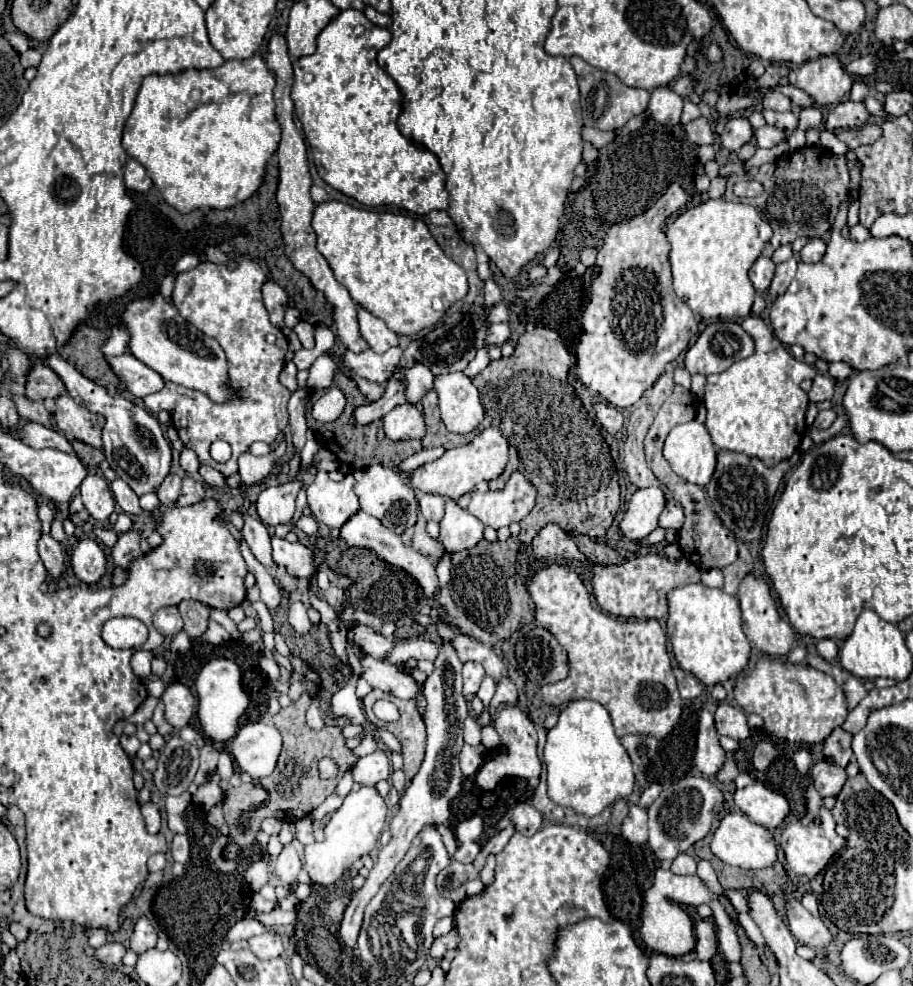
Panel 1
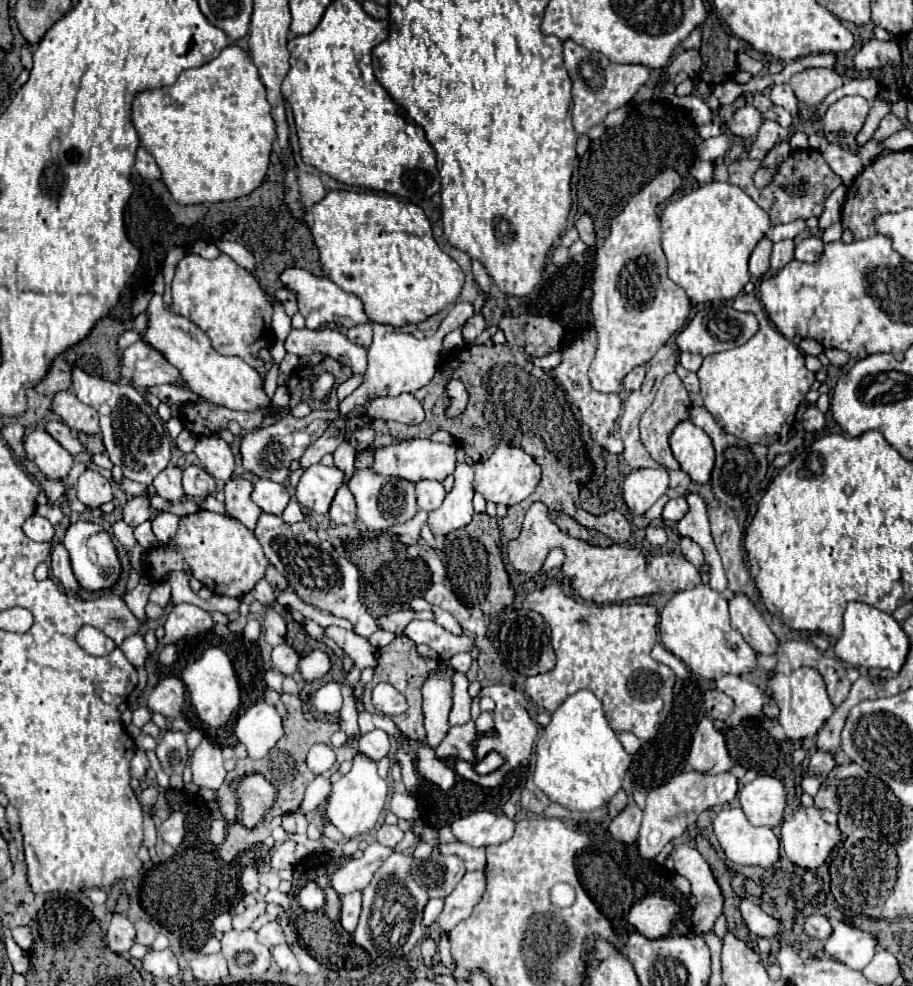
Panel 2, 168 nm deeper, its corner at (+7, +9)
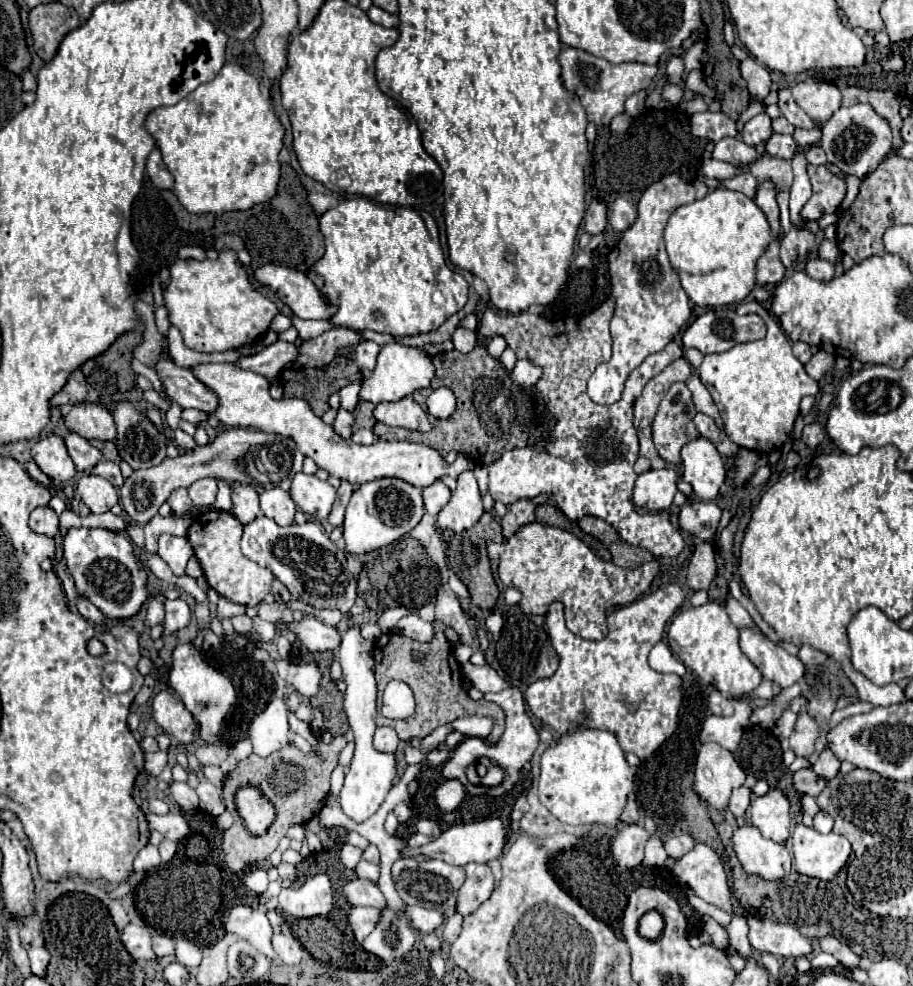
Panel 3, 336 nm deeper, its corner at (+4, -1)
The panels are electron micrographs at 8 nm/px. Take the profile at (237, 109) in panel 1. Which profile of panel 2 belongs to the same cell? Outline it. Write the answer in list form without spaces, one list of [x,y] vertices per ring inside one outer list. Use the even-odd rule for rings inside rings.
[[[226,46],[220,56],[204,66],[184,70],[170,88],[140,92],[132,104],[132,122],[142,146],[156,158],[162,180],[178,204],[222,202],[222,198],[234,200],[250,194],[266,176],[272,142],[276,140],[276,124],[270,116],[264,84],[250,56],[240,46]]]

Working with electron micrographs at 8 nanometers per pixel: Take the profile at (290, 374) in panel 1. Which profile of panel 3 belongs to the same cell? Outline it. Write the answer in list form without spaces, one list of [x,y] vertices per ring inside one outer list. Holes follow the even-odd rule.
[[[175,326],[169,328],[167,340],[169,340],[169,352],[171,352],[175,364],[179,364],[183,368],[189,368],[189,366],[199,364],[199,362],[235,362],[235,360],[243,358],[243,354],[237,352],[237,350],[223,352],[223,354],[199,354],[199,352],[193,352],[183,344],[181,332]]]

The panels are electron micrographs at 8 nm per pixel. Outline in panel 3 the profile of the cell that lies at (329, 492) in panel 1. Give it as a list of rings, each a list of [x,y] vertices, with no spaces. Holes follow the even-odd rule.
[[[303,472],[293,478],[289,494],[303,512],[317,520],[325,520],[335,502],[335,490],[329,482],[323,482],[317,476],[307,476]]]

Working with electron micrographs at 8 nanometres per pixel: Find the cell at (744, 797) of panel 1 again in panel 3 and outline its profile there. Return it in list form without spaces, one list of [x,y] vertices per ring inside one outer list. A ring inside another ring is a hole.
[[[769,788],[765,796],[753,798],[749,806],[749,818],[751,824],[759,828],[759,832],[775,840],[779,844],[785,844],[791,832],[791,816],[789,816],[789,802],[781,790]]]

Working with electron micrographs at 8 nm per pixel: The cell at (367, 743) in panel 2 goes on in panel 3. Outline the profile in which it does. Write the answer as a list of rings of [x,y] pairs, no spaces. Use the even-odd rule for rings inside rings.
[[[383,726],[383,728],[377,728],[375,738],[373,738],[373,746],[375,746],[375,750],[379,750],[379,752],[389,752],[389,754],[393,754],[393,752],[397,750],[397,746],[399,746],[399,738],[397,738],[397,734],[395,734],[393,728]]]

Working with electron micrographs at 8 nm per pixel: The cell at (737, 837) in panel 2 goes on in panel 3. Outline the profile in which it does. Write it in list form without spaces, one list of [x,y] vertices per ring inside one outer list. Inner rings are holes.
[[[739,826],[731,840],[735,856],[747,874],[757,874],[765,880],[781,880],[791,872],[789,848],[763,838],[755,826]]]

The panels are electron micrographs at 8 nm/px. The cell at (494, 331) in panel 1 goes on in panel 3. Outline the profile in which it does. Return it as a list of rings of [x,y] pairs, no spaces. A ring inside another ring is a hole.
[[[457,328],[451,340],[453,340],[453,344],[455,344],[455,350],[467,354],[467,352],[471,352],[471,350],[477,346],[477,332],[475,332],[475,330]]]

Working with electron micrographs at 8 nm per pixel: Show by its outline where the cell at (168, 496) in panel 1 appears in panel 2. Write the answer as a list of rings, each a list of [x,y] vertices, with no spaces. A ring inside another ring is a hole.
[[[166,466],[166,470],[162,470],[156,478],[154,478],[154,488],[158,492],[158,496],[170,500],[170,502],[178,502],[184,496],[182,490],[182,470],[178,466]]]

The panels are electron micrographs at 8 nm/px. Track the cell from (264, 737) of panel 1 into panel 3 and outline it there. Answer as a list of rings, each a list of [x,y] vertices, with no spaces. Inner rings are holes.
[[[273,698],[269,706],[255,716],[249,726],[249,740],[253,744],[253,752],[261,758],[281,750],[289,742],[289,724],[287,724],[287,710],[281,698]]]

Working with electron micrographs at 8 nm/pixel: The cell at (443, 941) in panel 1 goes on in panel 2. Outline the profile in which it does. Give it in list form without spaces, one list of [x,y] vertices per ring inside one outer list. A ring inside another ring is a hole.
[[[484,870],[466,872],[458,886],[444,898],[444,910],[436,922],[438,932],[448,932],[458,922],[466,920],[472,914],[474,906],[482,900],[484,890],[486,890]]]

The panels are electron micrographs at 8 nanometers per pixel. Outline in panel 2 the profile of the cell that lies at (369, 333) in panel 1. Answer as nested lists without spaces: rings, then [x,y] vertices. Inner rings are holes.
[[[286,268],[280,274],[280,280],[282,280],[282,284],[290,292],[296,294],[296,298],[298,298],[298,310],[304,316],[308,330],[318,330],[320,324],[330,324],[330,322],[342,324],[346,328],[368,322],[368,316],[364,314],[364,306],[362,306],[360,298],[354,296],[354,294],[344,292],[342,288],[338,288],[328,278],[318,278],[318,276],[310,274],[308,270],[302,270],[302,268]]]

